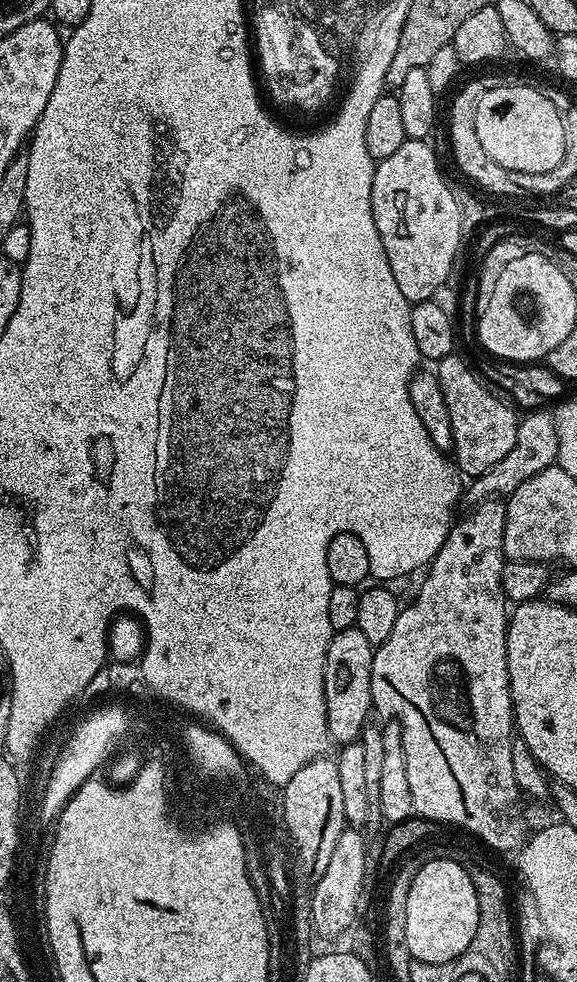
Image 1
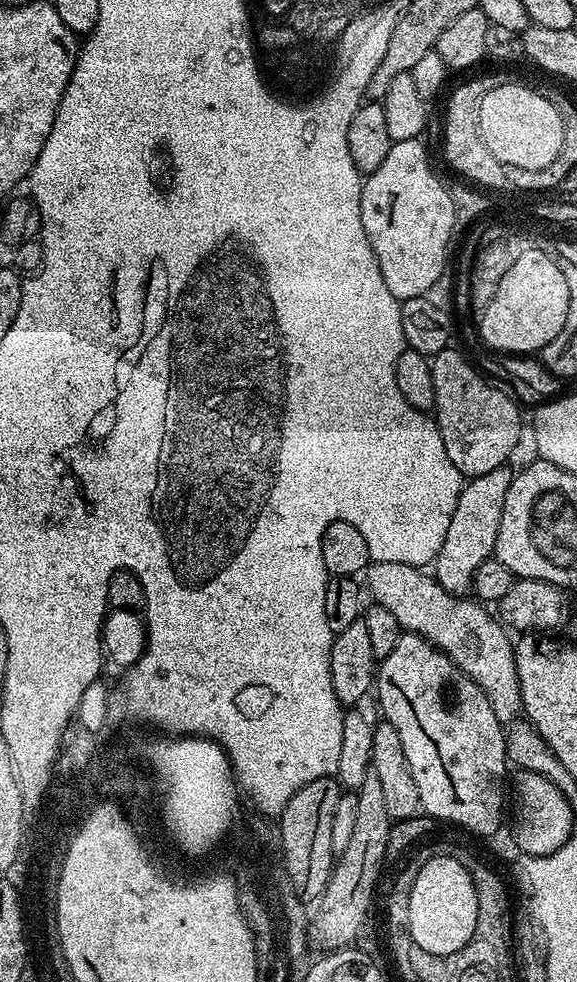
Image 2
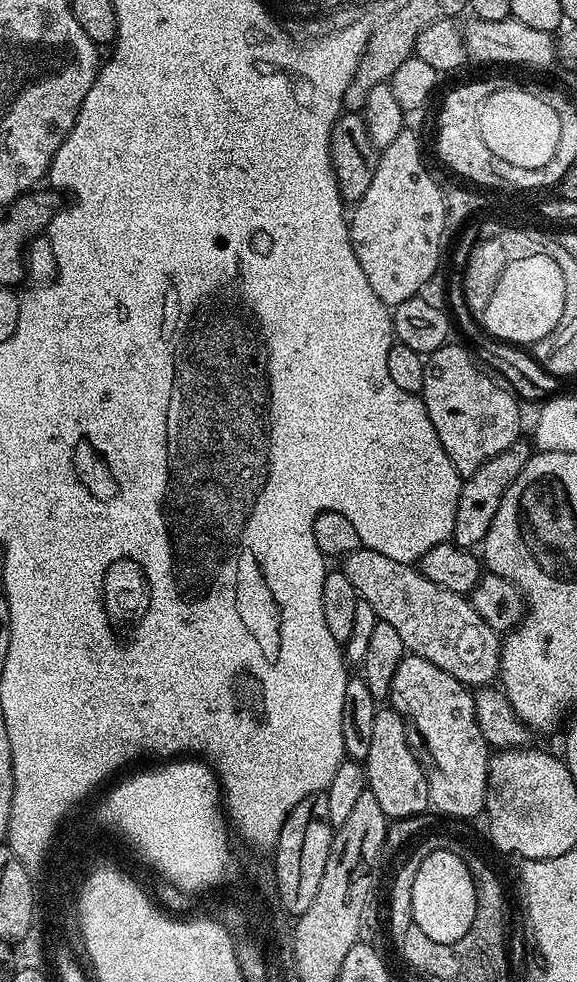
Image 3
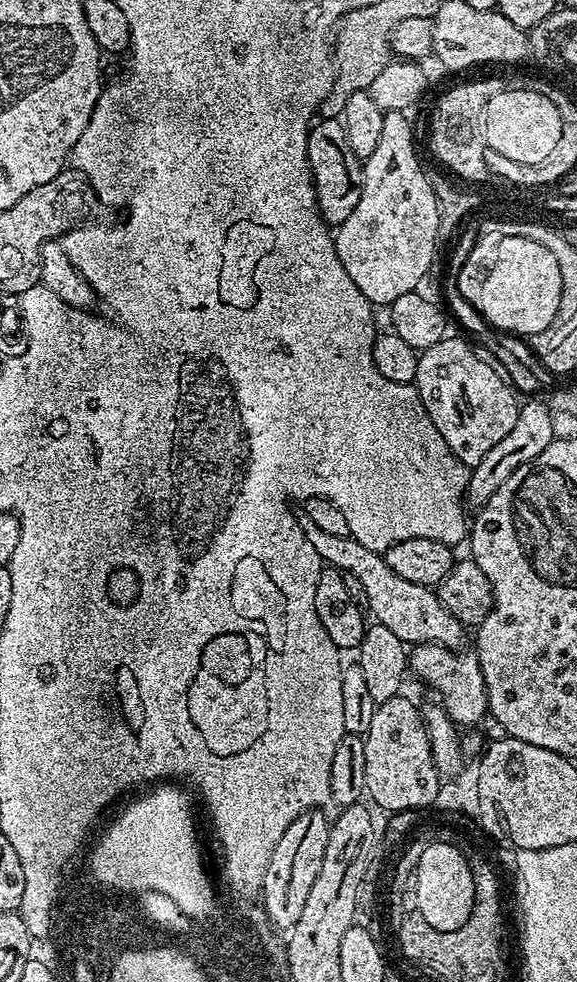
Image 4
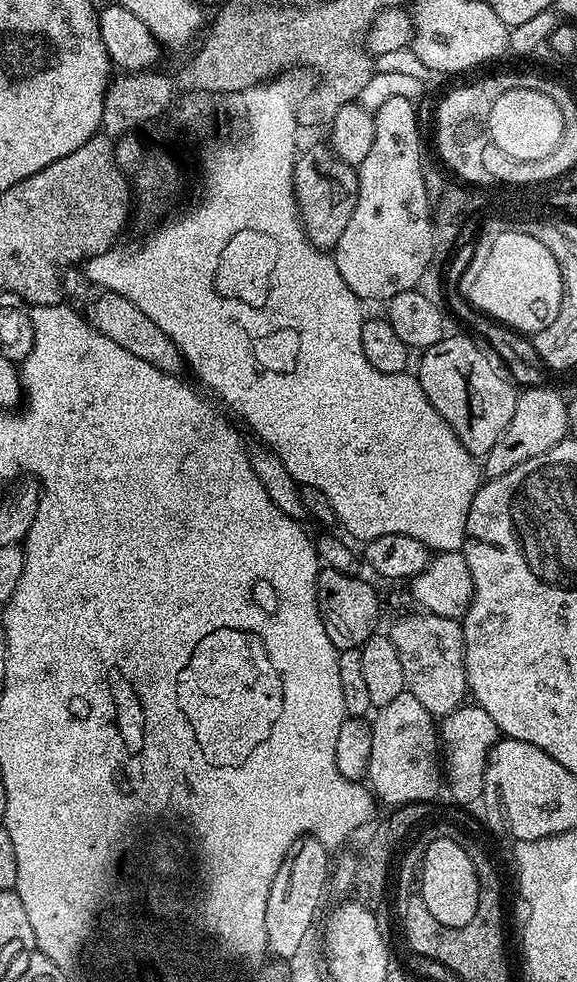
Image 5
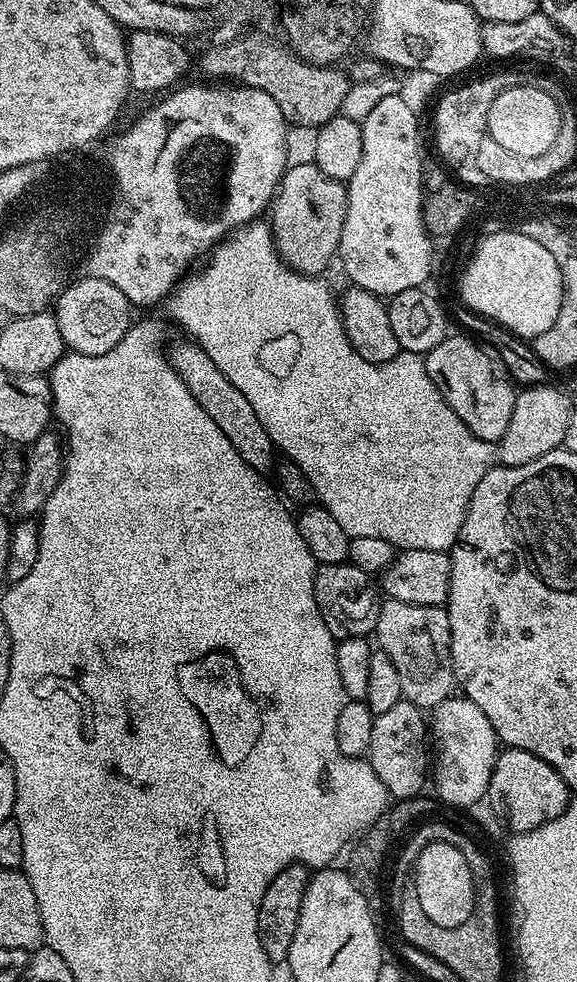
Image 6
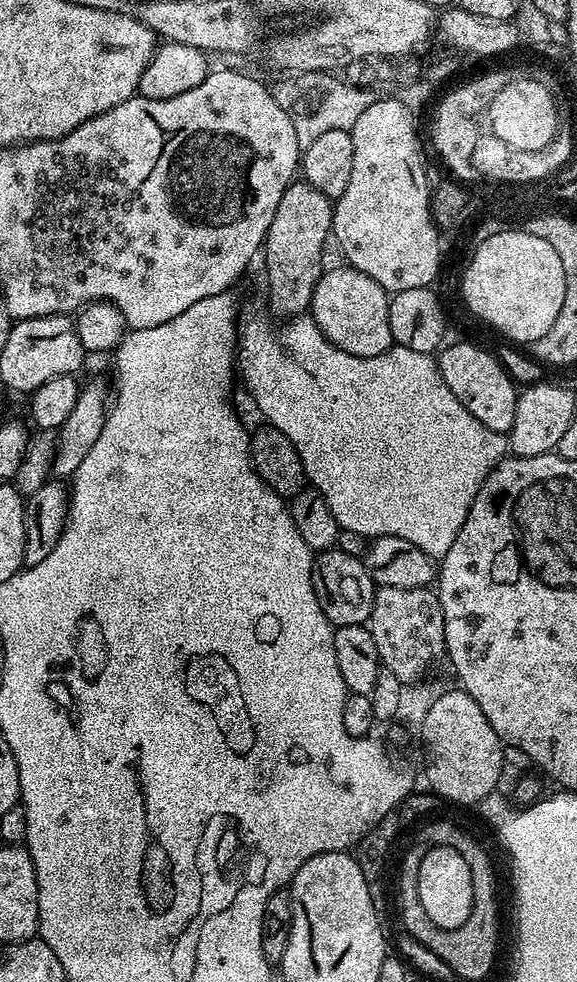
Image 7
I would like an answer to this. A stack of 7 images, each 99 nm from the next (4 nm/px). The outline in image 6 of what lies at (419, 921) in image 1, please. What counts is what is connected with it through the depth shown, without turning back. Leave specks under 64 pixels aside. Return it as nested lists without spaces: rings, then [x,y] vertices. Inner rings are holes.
[[[433,842],[426,846],[414,865],[414,879],[418,901],[426,918],[443,928],[462,926],[471,916],[475,906],[475,892],[470,869],[462,853],[449,842]]]

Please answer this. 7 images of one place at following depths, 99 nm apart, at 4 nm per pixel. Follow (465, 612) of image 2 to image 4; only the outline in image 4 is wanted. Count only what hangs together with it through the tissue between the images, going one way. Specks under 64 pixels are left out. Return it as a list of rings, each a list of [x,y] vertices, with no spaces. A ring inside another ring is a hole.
[[[302,508],[295,511],[295,521],[325,565],[362,582],[367,598],[366,606],[374,614],[373,619],[393,631],[405,644],[440,644],[455,649],[463,645],[465,625],[442,606],[439,595],[431,587],[403,579],[390,569],[381,553],[362,546],[357,537],[325,533]]]

